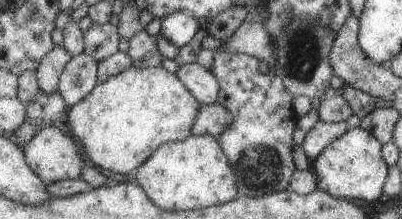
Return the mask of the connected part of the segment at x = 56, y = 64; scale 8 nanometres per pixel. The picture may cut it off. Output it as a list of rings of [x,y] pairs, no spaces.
[[[55,46],[49,54],[45,55],[36,71],[42,91],[48,95],[59,91],[59,81],[72,58],[64,46]]]

